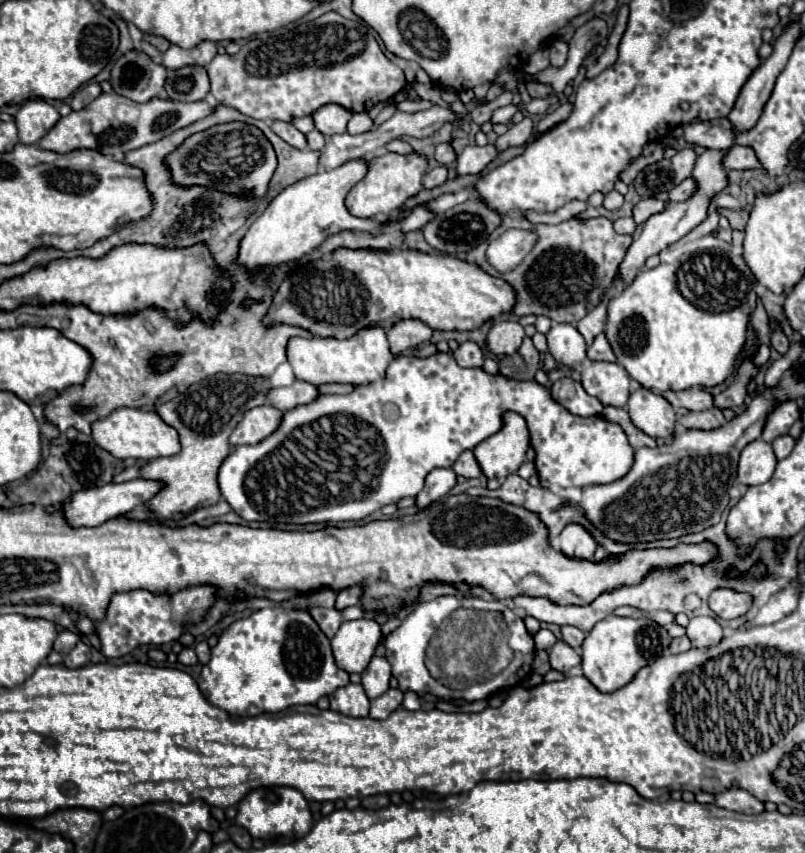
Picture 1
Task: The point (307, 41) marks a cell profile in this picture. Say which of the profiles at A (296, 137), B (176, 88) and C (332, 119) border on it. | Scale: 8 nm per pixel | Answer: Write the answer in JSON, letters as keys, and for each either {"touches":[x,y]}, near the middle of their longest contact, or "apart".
{"A":{"touches":[280,120]},"B":{"touches":[208,81]},"C":{"touches":[335,104]}}

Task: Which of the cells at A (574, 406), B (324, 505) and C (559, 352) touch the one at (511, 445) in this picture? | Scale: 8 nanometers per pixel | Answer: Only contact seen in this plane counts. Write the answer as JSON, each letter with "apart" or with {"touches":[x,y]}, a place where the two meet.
{"A":"apart","B":{"touches":[503,425]},"C":"apart"}

